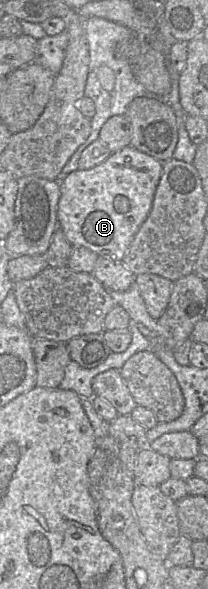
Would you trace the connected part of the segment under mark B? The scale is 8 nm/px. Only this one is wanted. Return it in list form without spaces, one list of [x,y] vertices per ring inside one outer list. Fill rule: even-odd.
[[[127,146],[91,169],[77,169],[63,175],[60,181],[58,227],[73,247],[86,247],[98,256],[122,262],[151,212],[162,172],[161,161]]]

